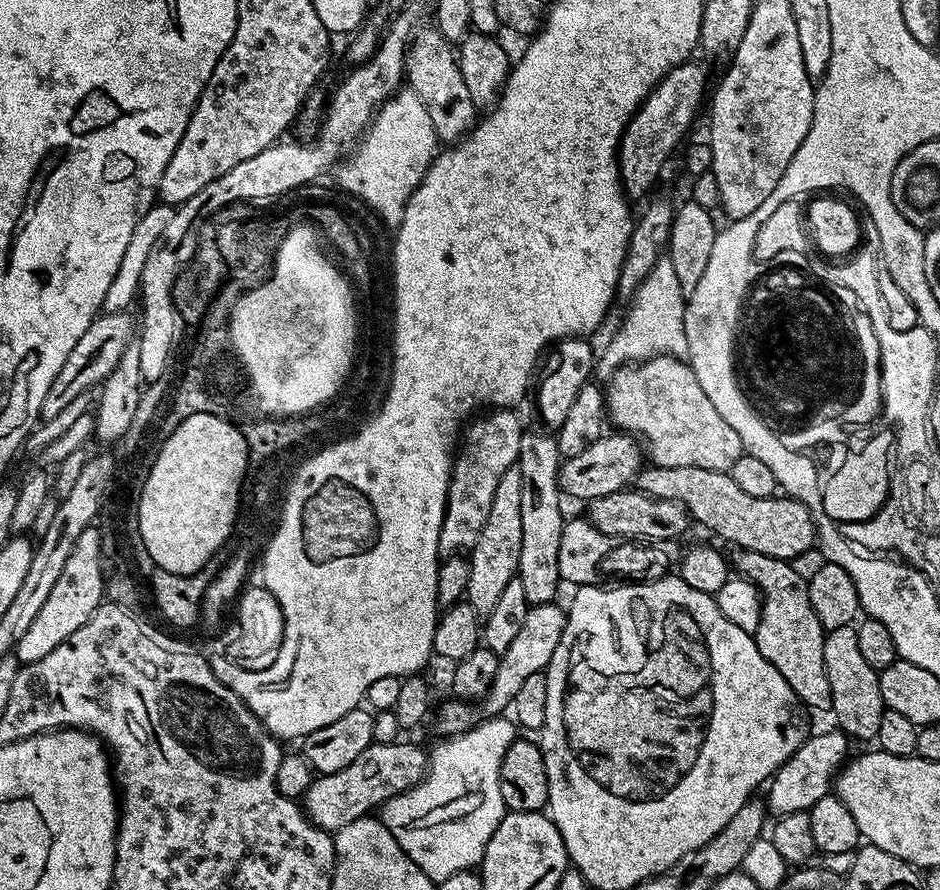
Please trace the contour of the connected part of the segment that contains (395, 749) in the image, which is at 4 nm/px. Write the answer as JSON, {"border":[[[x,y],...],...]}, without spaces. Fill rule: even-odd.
{"border":[[[373,742],[354,758],[354,762],[350,762],[350,766],[334,774],[317,775],[302,797],[302,807],[308,819],[324,832],[335,834],[342,826],[350,826],[350,822],[369,815],[390,797],[402,794],[423,780],[428,771],[429,753],[416,744],[400,743]]]}

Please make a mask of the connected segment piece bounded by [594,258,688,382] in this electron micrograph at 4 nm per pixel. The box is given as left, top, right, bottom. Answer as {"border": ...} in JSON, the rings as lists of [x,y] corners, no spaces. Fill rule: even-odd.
{"border":[[[660,258],[656,265],[644,276],[630,297],[632,305],[620,324],[620,329],[608,340],[604,353],[599,353],[594,364],[594,376],[604,382],[616,369],[629,362],[649,360],[651,356],[687,357],[686,326],[684,325],[684,306],[686,293],[678,286],[678,277],[674,275],[674,262]]]}

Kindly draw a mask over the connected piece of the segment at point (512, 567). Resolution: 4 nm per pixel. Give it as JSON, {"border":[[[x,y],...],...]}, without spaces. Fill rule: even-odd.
{"border":[[[514,466],[502,474],[494,490],[494,502],[490,502],[486,526],[482,526],[478,542],[470,549],[470,586],[466,603],[474,606],[481,618],[494,610],[506,582],[517,576],[518,554],[522,554],[522,474],[519,467]]]}

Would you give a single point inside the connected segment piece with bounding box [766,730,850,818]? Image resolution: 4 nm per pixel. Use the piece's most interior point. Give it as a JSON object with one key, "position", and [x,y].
{"position":[803,778]}

